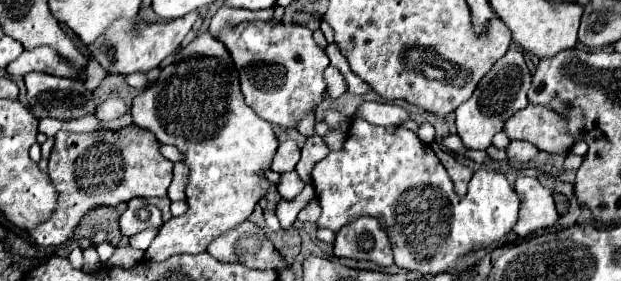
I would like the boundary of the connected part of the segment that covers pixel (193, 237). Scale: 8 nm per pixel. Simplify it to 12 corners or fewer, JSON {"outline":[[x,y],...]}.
{"outline":[[202,33],[132,101],[190,165],[144,253],[204,253],[266,195],[278,149]]}

